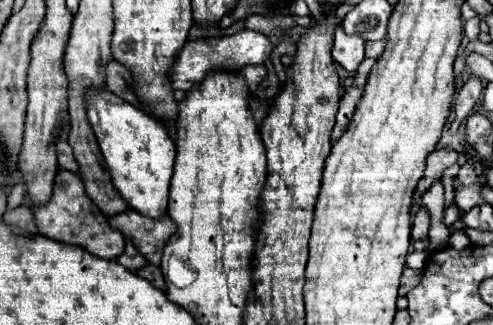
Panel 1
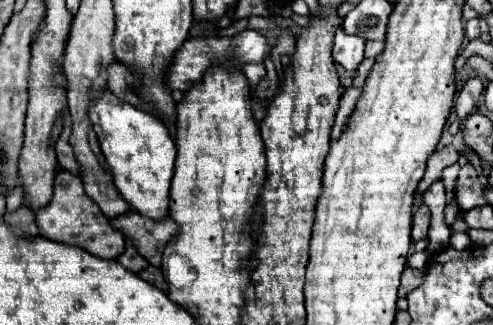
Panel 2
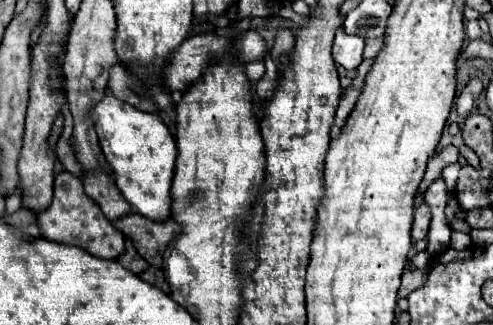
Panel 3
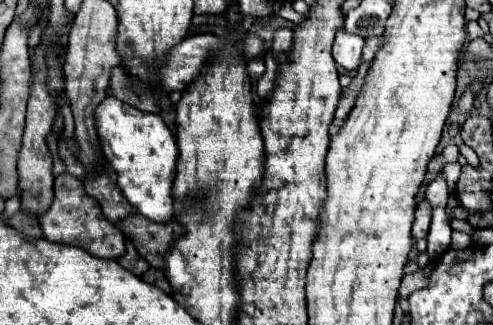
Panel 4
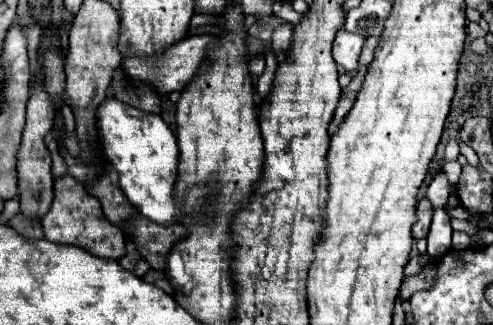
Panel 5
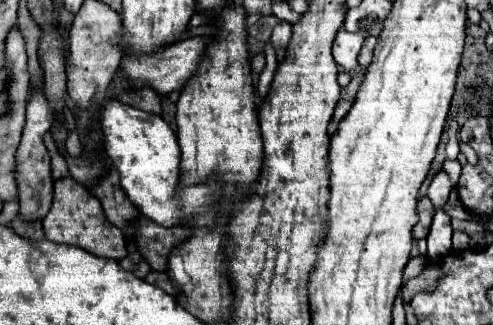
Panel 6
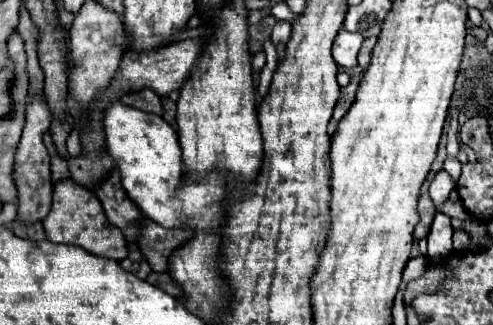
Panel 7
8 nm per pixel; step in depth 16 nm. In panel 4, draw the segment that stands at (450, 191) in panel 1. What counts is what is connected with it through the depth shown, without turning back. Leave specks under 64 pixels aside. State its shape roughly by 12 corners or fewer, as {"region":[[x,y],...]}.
{"region":[[450,162],[442,168],[442,174],[448,178],[450,190],[454,190],[460,164]]}

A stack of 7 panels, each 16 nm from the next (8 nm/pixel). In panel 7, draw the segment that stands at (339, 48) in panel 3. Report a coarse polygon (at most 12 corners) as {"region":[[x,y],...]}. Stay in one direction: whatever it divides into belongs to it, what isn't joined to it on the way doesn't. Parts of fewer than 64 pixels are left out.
{"region":[[340,30],[332,56],[338,66],[356,68],[362,36]]}

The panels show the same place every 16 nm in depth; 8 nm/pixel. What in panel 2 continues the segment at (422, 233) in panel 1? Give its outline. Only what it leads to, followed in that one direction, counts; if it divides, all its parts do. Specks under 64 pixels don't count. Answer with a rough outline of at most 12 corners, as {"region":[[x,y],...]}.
{"region":[[422,204],[414,214],[412,238],[424,240],[430,226],[430,210]]}

